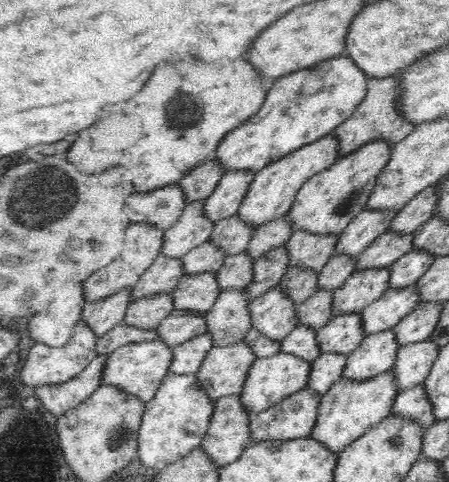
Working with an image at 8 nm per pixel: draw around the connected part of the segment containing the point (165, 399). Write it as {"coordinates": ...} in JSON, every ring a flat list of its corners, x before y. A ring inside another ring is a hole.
{"coordinates":[[167,374,155,391,153,399,145,402,143,417,137,437,137,463,153,465,155,461,175,463,201,446,203,436,215,409,215,401,207,396,207,392,199,386,197,374]]}

